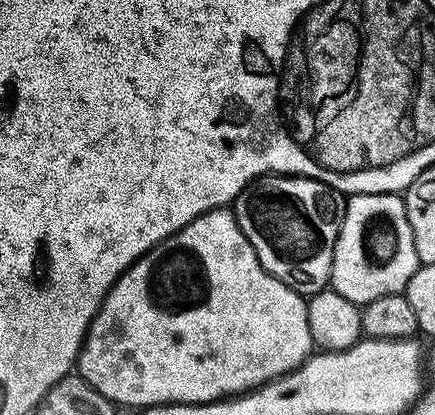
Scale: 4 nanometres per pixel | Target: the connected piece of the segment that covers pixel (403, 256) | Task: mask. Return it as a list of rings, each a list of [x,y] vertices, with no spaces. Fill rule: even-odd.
[[[360,192],[346,201],[331,267],[330,287],[334,292],[362,306],[373,302],[373,298],[403,292],[419,267],[413,226],[409,226],[407,202],[402,195]]]

